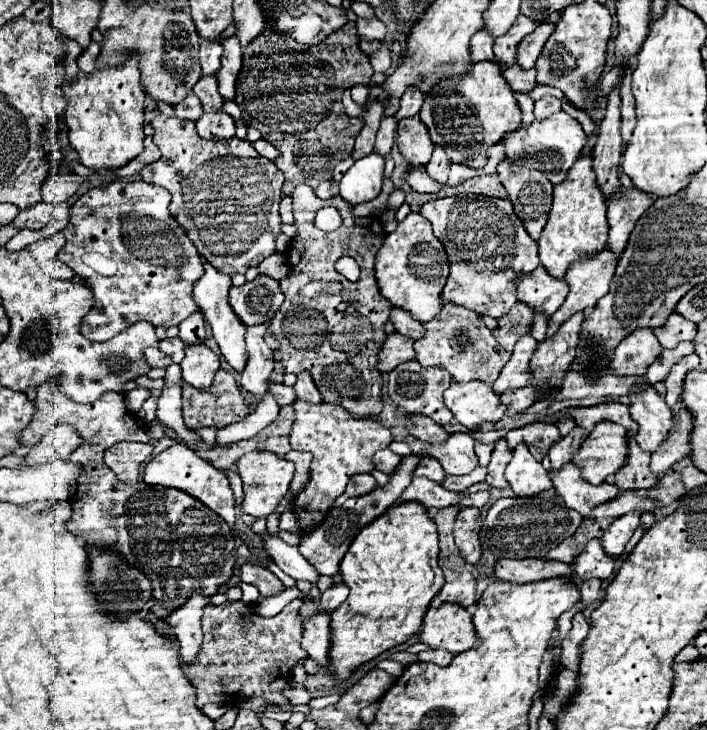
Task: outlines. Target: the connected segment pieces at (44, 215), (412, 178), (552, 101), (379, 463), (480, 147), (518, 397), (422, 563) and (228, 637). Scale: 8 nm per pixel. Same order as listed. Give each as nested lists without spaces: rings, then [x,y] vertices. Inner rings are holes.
[[[40,201],[38,205],[34,205],[32,209],[24,209],[18,213],[18,217],[12,221],[14,227],[18,229],[42,229],[46,227],[50,221],[52,221],[52,215],[54,215],[54,207]]]
[[[416,167],[416,169],[410,169],[408,175],[406,175],[410,187],[416,191],[416,193],[438,193],[442,189],[442,185],[438,181],[432,181],[426,173],[424,167]]]
[[[542,97],[540,101],[536,101],[536,109],[534,109],[534,115],[538,121],[558,113],[562,109],[562,101],[558,97]]]
[[[384,449],[384,451],[380,451],[380,453],[374,455],[374,465],[376,465],[376,469],[378,469],[378,471],[384,471],[386,475],[394,473],[394,469],[398,469],[400,461],[402,461],[402,457],[396,455],[396,453],[392,453],[390,449]]]
[[[494,61],[474,63],[466,75],[450,77],[432,87],[420,109],[420,121],[428,127],[434,145],[442,145],[452,163],[480,169],[486,165],[488,147],[502,141],[506,133],[520,129],[518,101]]]
[[[522,387],[522,389],[514,389],[514,391],[506,391],[502,395],[502,403],[506,405],[506,415],[516,415],[526,411],[532,403],[536,401],[536,395],[532,391],[532,387]]]
[[[402,503],[388,509],[374,523],[366,525],[354,543],[350,545],[346,557],[340,563],[340,573],[350,589],[348,599],[332,613],[332,643],[330,643],[330,673],[334,679],[348,679],[360,665],[372,661],[380,653],[410,641],[420,633],[422,617],[430,607],[430,601],[440,593],[444,585],[442,569],[438,567],[438,533],[434,521],[426,515],[420,503]]]
[[[294,599],[272,619],[260,617],[242,601],[226,601],[224,605],[206,605],[202,617],[204,641],[194,665],[182,665],[186,677],[196,689],[196,705],[224,703],[234,705],[250,697],[266,697],[274,703],[288,703],[282,687],[290,681],[290,671],[308,655],[300,647],[302,617],[298,613],[302,599]]]

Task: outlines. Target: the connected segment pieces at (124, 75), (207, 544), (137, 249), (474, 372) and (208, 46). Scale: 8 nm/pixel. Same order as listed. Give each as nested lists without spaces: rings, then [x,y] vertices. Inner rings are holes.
[[[138,55],[120,67],[96,69],[92,75],[78,73],[70,87],[62,87],[68,99],[64,111],[70,145],[78,151],[80,163],[92,171],[118,169],[144,151],[144,105],[146,95],[140,87]]]
[[[82,443],[68,457],[68,461],[84,467],[78,489],[70,497],[72,517],[68,531],[82,537],[88,545],[112,545],[130,565],[142,569],[154,585],[156,607],[152,607],[152,613],[158,619],[166,619],[170,609],[186,605],[190,593],[202,593],[204,597],[218,593],[230,581],[236,567],[236,545],[228,523],[178,489],[148,487],[144,483],[130,487],[116,481],[116,475],[104,465],[102,455],[104,449],[100,445]]]
[[[118,181],[104,189],[90,189],[70,207],[70,223],[64,229],[66,247],[58,259],[66,263],[76,275],[86,279],[92,289],[96,305],[82,320],[81,333],[92,341],[108,341],[136,321],[148,321],[154,327],[178,326],[188,315],[198,311],[194,305],[194,281],[202,277],[202,257],[186,231],[168,211],[170,193],[162,187],[144,181]]]
[[[446,303],[442,311],[428,321],[426,337],[414,343],[416,359],[422,367],[444,367],[456,381],[482,381],[492,385],[498,379],[502,367],[510,361],[510,353],[498,345],[492,331],[484,325],[480,315],[460,305]]]
[[[202,39],[200,53],[198,53],[198,61],[202,65],[202,75],[216,75],[218,73],[220,55],[222,55],[222,45],[218,41]]]

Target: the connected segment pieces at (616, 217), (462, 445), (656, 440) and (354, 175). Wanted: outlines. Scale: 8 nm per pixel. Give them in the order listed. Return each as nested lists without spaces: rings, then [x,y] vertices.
[[[628,189],[626,193],[618,193],[614,201],[608,201],[608,245],[612,253],[616,253],[616,259],[620,257],[622,249],[628,243],[628,235],[632,233],[636,221],[642,217],[642,213],[654,203],[654,197],[648,193],[642,193],[638,189]]]
[[[450,433],[442,445],[428,445],[418,457],[434,457],[448,475],[466,475],[478,467],[474,439],[468,433]]]
[[[652,385],[640,391],[632,391],[630,401],[630,415],[640,425],[640,431],[634,439],[642,449],[654,453],[654,449],[662,445],[666,433],[670,433],[674,425],[672,411]]]
[[[370,153],[358,159],[340,181],[340,197],[350,205],[366,203],[378,197],[384,181],[384,157]]]

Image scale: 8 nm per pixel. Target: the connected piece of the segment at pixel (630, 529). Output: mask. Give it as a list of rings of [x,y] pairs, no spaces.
[[[626,513],[624,517],[616,519],[604,533],[602,533],[602,547],[610,557],[620,557],[624,553],[626,543],[634,535],[640,523],[640,513]]]

